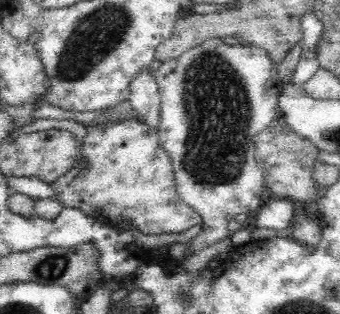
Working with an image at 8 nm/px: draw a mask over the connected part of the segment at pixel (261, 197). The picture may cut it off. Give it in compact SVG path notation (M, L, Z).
M212 38L190 48L178 59L167 60L153 73L160 96L159 143L171 159L179 197L201 216L201 231L187 244L191 255L230 236L227 225L231 220L259 209L266 201L267 188L256 163L253 139L279 118L277 103L283 87L277 74L279 66L267 51L257 46L233 46L223 38Z

